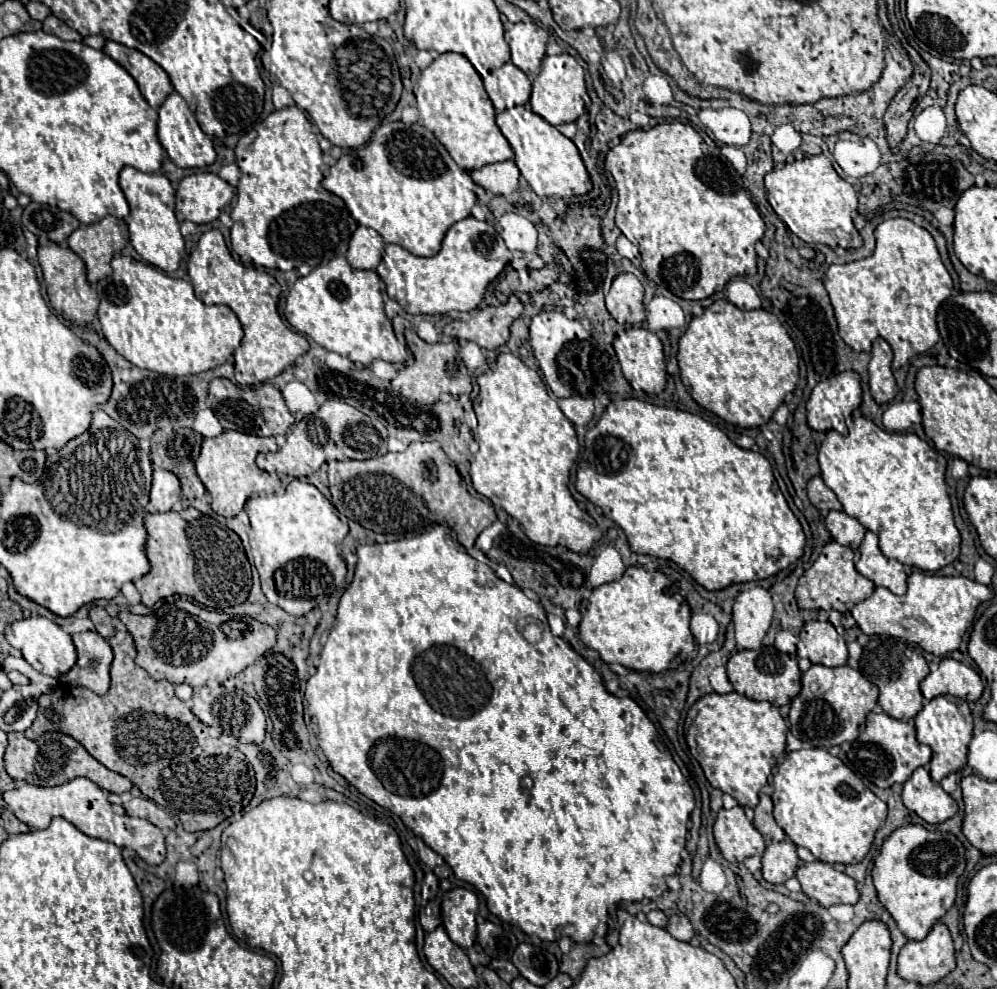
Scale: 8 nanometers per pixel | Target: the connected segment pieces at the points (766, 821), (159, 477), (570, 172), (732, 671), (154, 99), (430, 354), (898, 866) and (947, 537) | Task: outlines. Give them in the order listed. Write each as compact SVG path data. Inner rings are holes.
M760 795L760 803L754 809L754 827L770 841L784 841L786 833L776 825L772 817L772 799L768 795Z
M156 467L154 469L154 479L152 479L152 489L150 489L150 503L156 511L180 511L178 507L182 500L181 485L178 477L166 469Z
M529 100L524 105L514 105L504 111L498 111L494 107L496 124L514 149L514 161L522 177L530 183L538 197L574 197L588 193L592 189L592 181L576 145L568 137L564 137L554 125L536 115Z
M760 647L752 651L736 651L726 663L728 679L736 693L746 695L752 701L768 701L776 707L788 705L802 689L800 669L794 655L782 653L776 647Z
M106 41L102 51L110 55L116 63L120 63L136 79L144 99L150 103L152 109L158 109L164 103L164 99L174 91L166 71L144 53L128 49L114 41Z
M406 329L406 343L408 343L410 351L414 353L416 363L414 363L414 367L406 367L406 369L398 371L398 375L392 379L392 389L396 389L396 393L400 393L406 399L412 399L416 403L436 403L440 393L462 395L462 393L472 391L472 379L468 375L464 361L458 355L458 351L460 351L458 341L430 344L422 341L414 329Z
M906 825L884 841L872 867L872 881L878 901L892 915L904 937L920 941L954 905L956 883L964 867L964 845L952 833L926 831L922 825Z
M866 417L854 419L854 429L842 437L828 431L818 451L824 483L840 499L844 513L858 519L868 531L880 537L880 549L888 559L936 573L960 555L960 533L954 525L950 497L946 493L946 459L914 433L888 433Z

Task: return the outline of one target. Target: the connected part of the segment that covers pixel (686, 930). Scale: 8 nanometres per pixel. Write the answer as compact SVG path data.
M672 915L668 919L668 927L666 929L668 929L670 935L674 935L680 941L690 941L694 937L694 929L692 929L692 925L690 925L686 915Z

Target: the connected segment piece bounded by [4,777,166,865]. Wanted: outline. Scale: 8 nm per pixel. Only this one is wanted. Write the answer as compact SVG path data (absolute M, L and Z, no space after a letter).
M76 777L58 787L36 787L36 785L22 783L20 787L6 791L4 801L8 803L10 811L30 827L46 829L54 817L64 817L66 821L70 821L90 837L110 841L120 849L132 849L148 865L160 865L166 859L164 833L146 819L116 815L112 811L110 801L106 799L106 793L86 777Z

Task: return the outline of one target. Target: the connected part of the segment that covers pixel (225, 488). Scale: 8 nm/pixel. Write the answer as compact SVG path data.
M224 431L214 439L204 439L202 453L196 461L196 473L212 495L212 509L222 517L234 517L242 511L252 493L260 493L270 485L270 475L256 467L256 455L262 451L278 451L274 437L246 435L240 431Z

